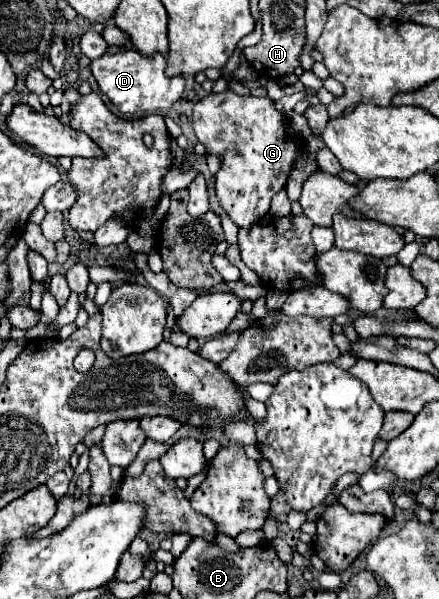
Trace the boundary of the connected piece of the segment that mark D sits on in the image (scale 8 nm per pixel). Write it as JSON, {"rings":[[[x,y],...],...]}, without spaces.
{"rings":[[[110,46],[100,58],[90,62],[90,70],[100,86],[100,90],[110,98],[110,102],[122,114],[136,114],[148,110],[168,110],[184,92],[184,78],[168,78],[164,74],[166,58],[162,54],[146,56],[138,50],[128,50],[122,46]]]}

